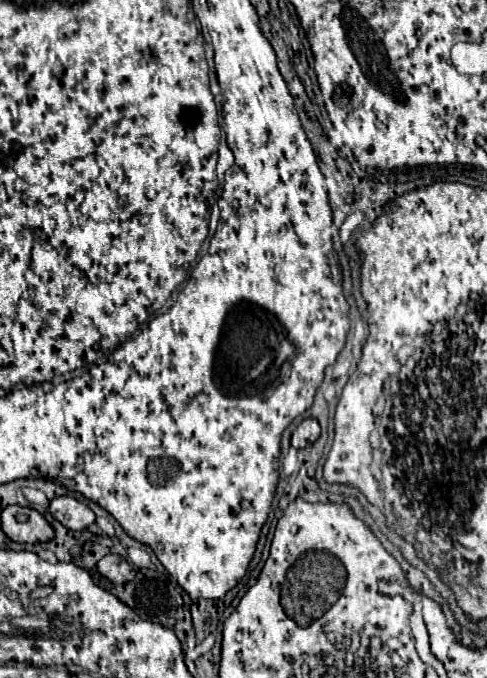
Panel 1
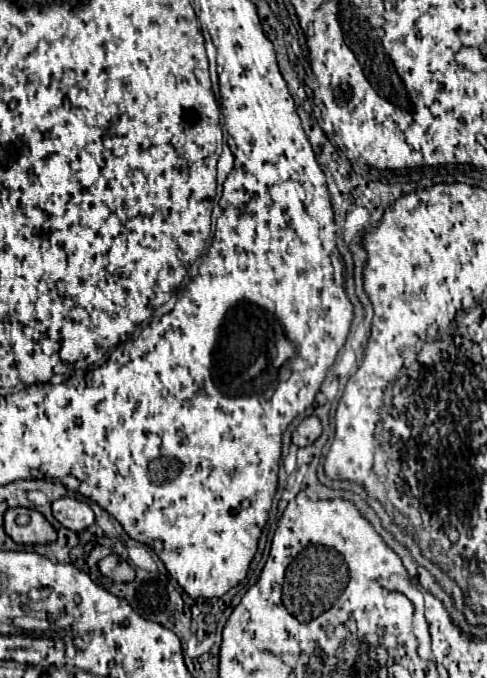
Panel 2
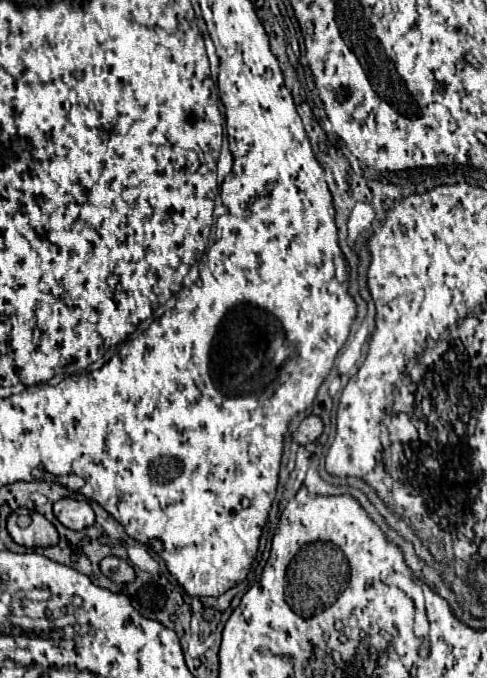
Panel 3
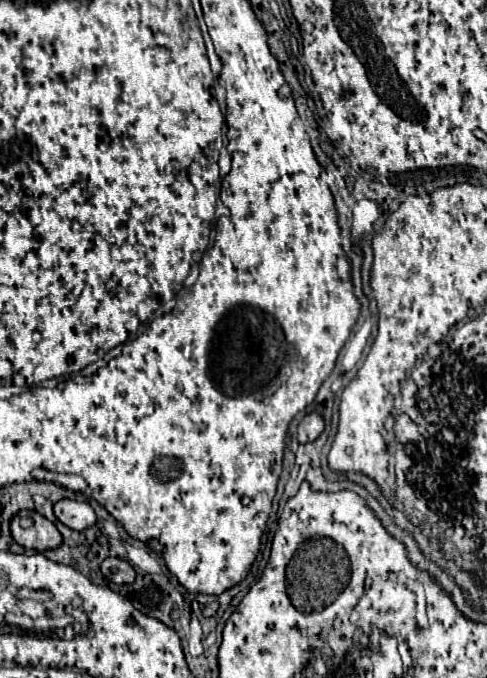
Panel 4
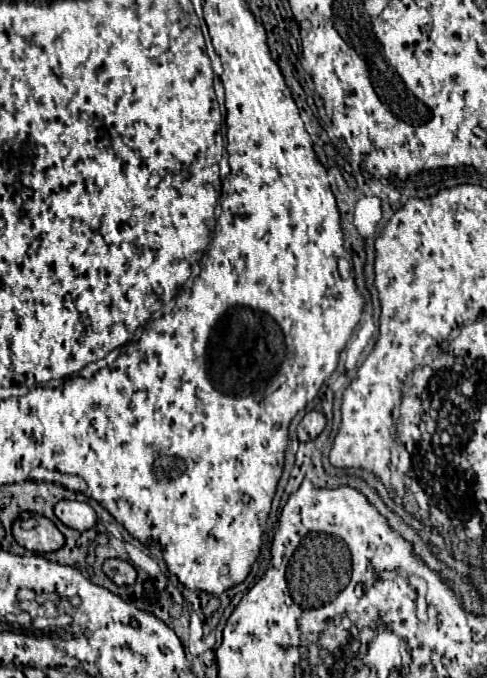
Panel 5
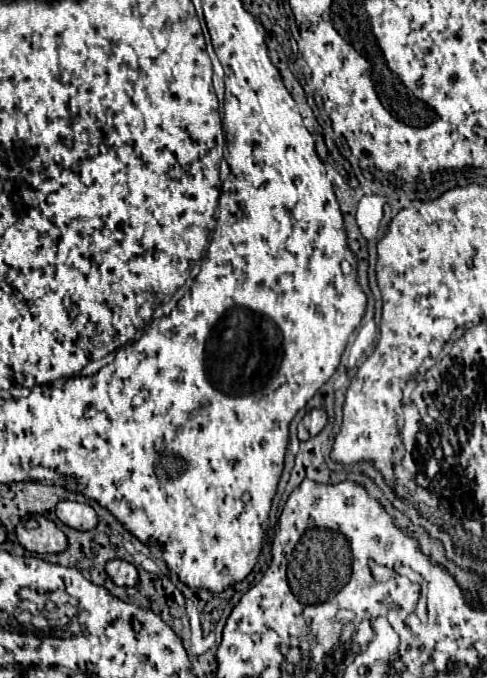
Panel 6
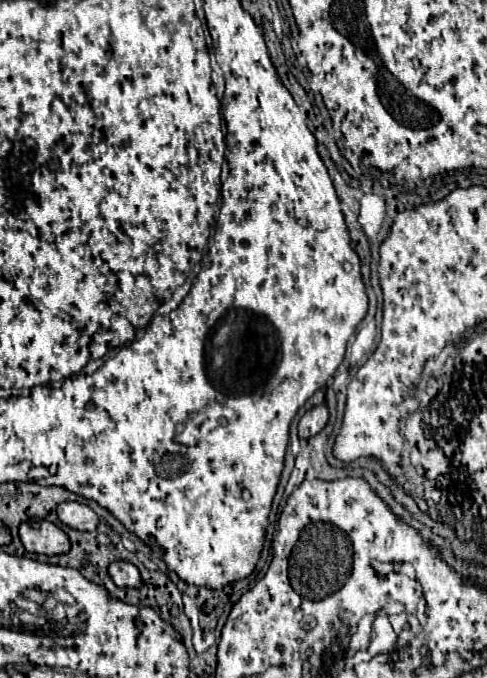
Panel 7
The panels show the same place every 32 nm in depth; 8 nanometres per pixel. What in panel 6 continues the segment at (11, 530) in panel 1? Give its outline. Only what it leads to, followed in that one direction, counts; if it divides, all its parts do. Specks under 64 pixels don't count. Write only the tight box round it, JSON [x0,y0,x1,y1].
[16,516,68,554]

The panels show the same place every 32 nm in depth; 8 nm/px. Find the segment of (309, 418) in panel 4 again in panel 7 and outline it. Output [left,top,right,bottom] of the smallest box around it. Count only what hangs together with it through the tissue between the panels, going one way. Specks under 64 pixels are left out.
[298,404,328,438]

